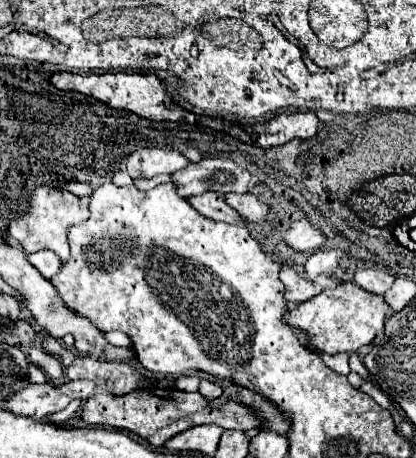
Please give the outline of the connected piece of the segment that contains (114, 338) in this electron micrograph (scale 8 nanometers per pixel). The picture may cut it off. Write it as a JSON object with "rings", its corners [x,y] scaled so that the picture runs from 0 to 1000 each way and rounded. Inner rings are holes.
{"rings":[[[255,725],[255,729],[250,729],[250,738],[255,738],[264,751],[274,751],[274,755],[317,760],[317,747],[313,747],[313,738],[308,738],[303,729],[293,729],[293,725]]]}

